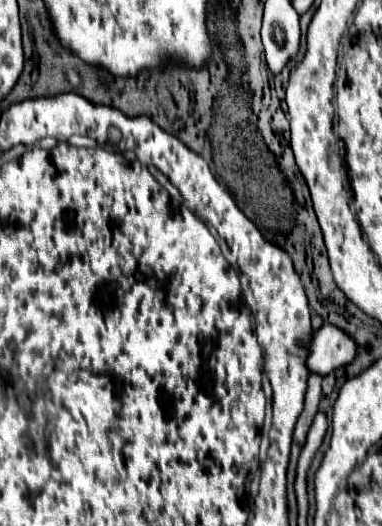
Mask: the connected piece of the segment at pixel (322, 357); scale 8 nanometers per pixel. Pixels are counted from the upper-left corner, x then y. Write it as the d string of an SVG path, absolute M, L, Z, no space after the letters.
M324 324L318 332L314 332L308 368L320 376L326 376L336 368L348 366L356 354L358 344L352 336L334 324Z

